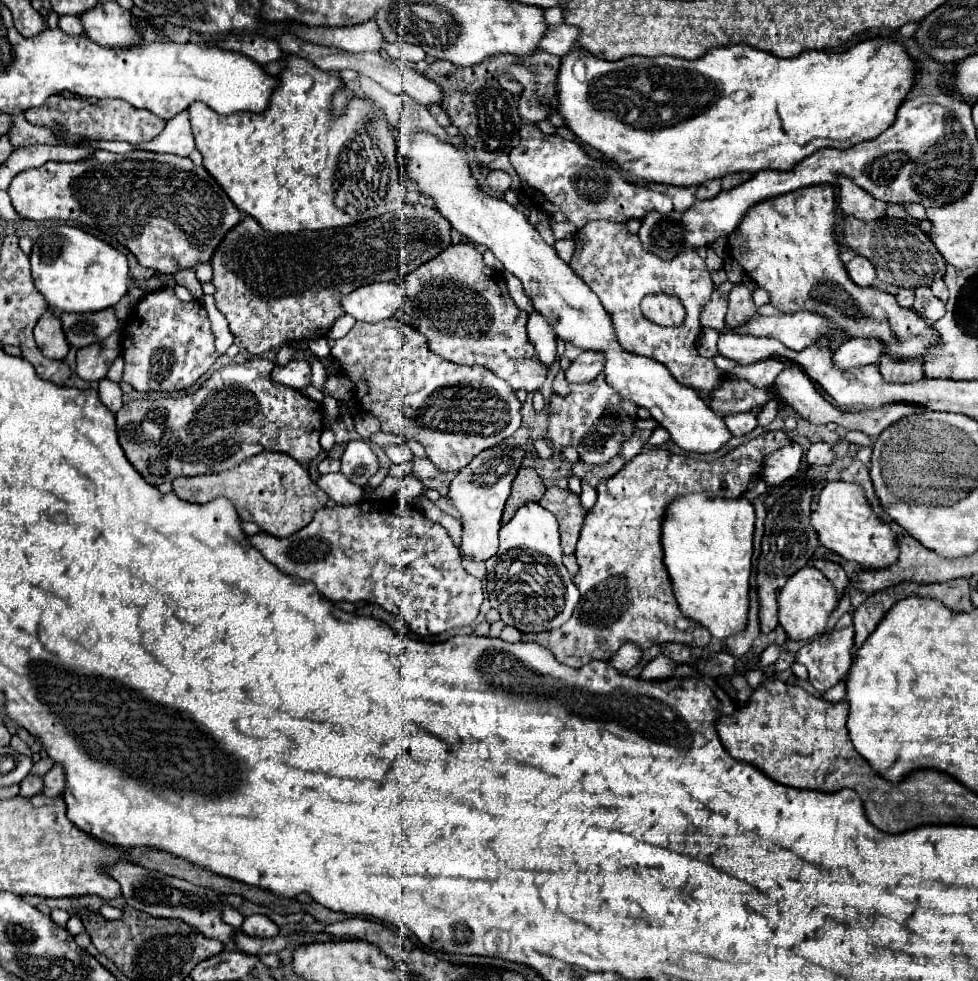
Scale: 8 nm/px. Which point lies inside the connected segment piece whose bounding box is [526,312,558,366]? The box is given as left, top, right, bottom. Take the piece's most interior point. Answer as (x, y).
(540, 334)

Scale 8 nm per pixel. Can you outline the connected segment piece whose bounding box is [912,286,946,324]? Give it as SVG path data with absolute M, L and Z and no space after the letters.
M928 286L916 288L916 300L914 300L914 306L912 306L912 308L914 308L918 314L922 314L930 324L936 322L936 320L940 320L940 318L944 316L944 312L946 312L944 302L938 300Z

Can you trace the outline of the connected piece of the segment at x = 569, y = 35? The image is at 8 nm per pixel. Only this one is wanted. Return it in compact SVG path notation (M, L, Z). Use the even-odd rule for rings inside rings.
M572 24L548 26L548 32L540 42L540 50L546 50L556 56L566 56L572 48L578 46L578 40L580 40L580 30Z

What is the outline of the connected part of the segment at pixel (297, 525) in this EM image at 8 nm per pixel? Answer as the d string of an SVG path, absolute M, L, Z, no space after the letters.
M260 452L244 462L240 462L238 466L234 466L232 470L224 470L220 474L204 474L204 476L194 476L194 478L178 478L172 482L174 486L174 494L178 494L182 500L186 502L196 502L196 504L204 504L210 502L214 498L228 498L232 500L238 516L242 520L250 520L254 524L260 526L262 532L268 532L276 538L288 538L294 532L302 530L306 524L310 524L310 520L314 518L314 514L326 506L326 502L330 500L316 482L312 482L310 474L306 472L306 468L302 464L298 464L298 460L294 460L290 454L284 452Z

